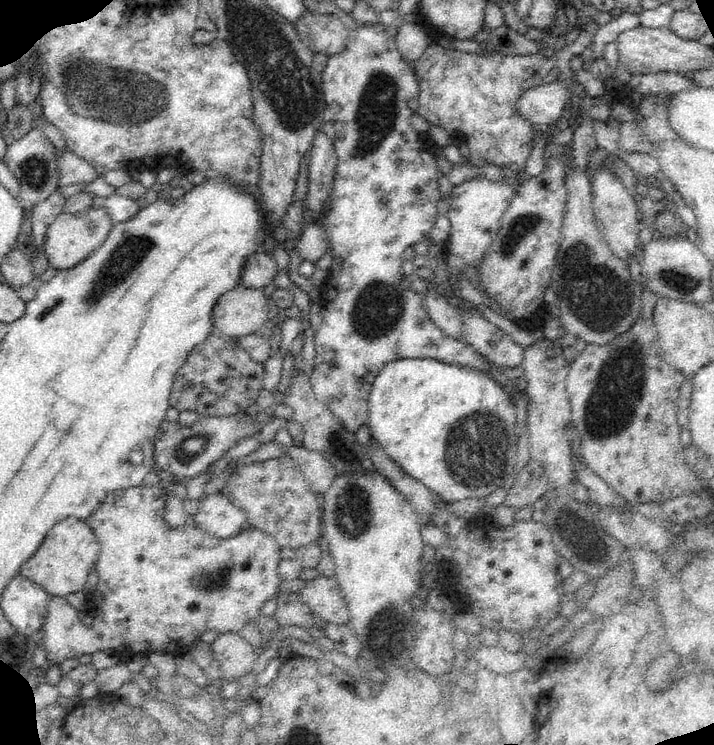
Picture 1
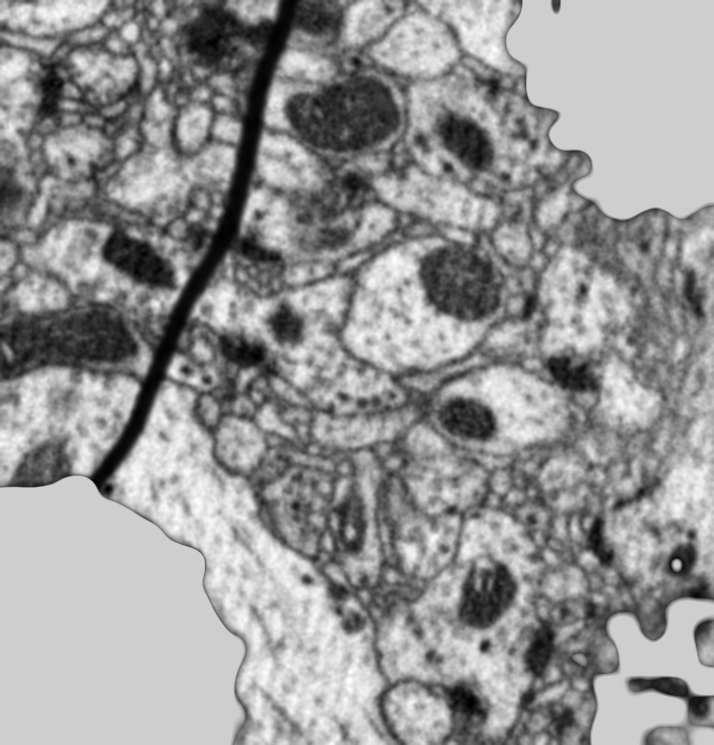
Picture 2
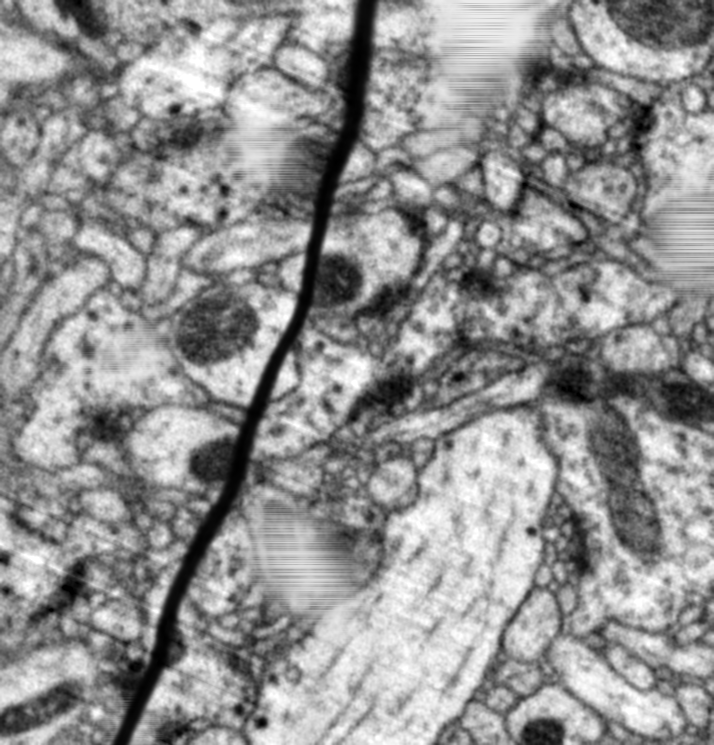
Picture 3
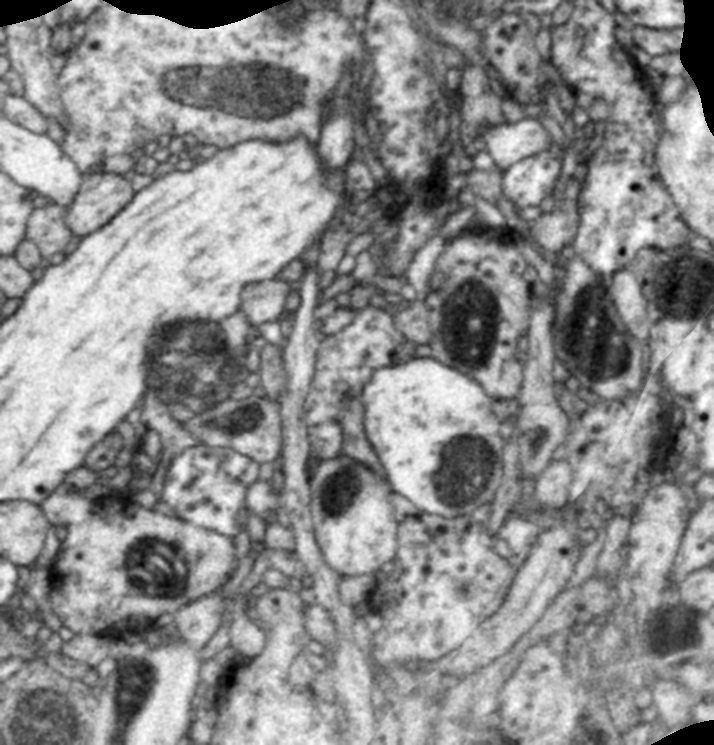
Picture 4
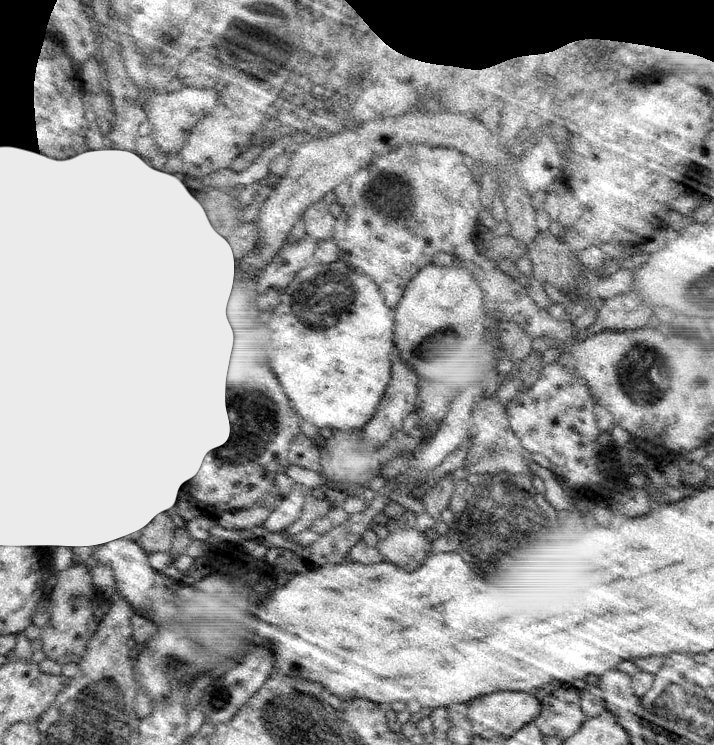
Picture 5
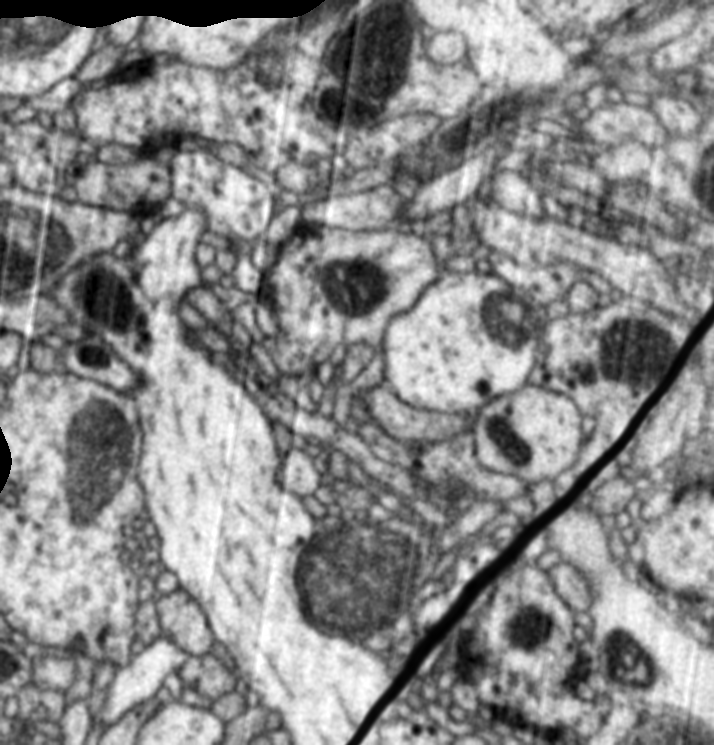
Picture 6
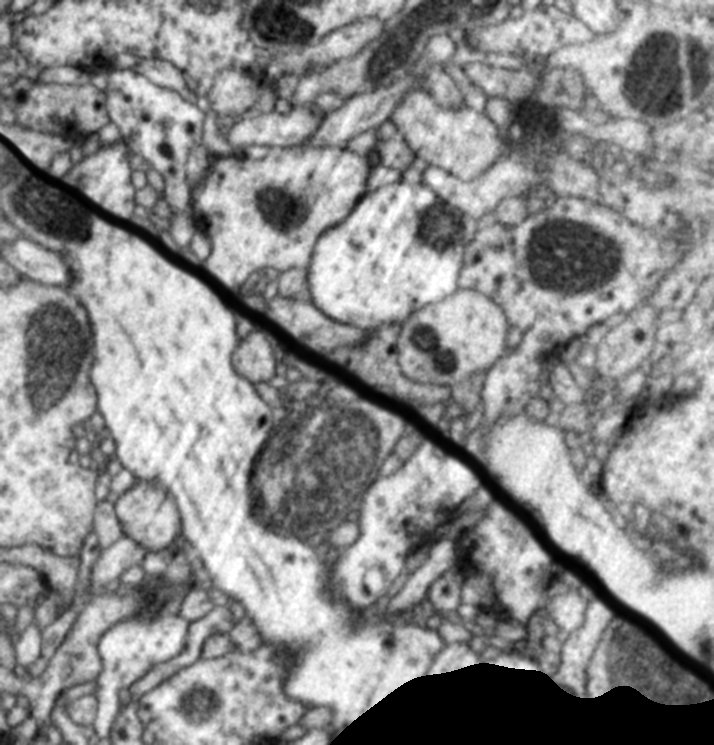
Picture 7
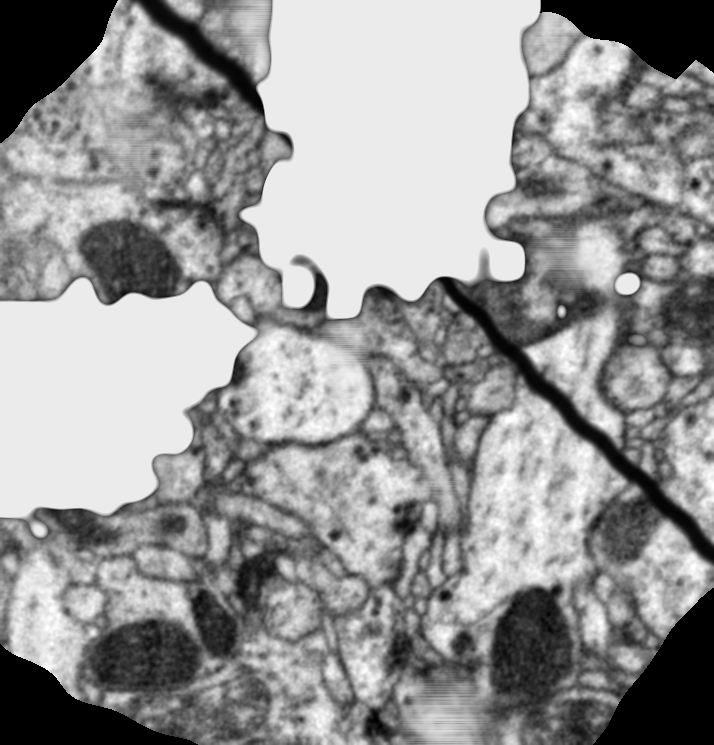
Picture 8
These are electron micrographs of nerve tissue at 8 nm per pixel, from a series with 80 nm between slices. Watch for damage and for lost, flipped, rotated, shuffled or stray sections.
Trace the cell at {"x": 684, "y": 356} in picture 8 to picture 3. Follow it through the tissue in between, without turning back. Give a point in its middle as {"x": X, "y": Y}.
{"x": 583, "y": 672}

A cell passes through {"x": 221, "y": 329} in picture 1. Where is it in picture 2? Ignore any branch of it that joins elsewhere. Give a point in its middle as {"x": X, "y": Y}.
{"x": 239, "y": 443}

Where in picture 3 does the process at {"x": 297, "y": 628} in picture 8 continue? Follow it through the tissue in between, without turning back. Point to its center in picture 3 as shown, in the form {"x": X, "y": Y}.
{"x": 409, "y": 188}

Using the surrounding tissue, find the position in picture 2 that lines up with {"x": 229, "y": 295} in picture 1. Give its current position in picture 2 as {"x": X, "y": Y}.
{"x": 218, "y": 456}

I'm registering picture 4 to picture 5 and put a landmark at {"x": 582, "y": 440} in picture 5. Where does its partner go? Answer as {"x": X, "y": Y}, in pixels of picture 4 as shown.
{"x": 172, "y": 479}

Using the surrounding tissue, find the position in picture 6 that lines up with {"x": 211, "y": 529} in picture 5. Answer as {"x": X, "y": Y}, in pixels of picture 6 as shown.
{"x": 253, "y": 290}

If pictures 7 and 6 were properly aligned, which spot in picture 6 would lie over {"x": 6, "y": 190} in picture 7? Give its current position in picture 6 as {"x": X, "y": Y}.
{"x": 53, "y": 285}

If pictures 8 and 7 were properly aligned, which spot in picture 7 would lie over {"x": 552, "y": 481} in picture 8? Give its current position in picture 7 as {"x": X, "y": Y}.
{"x": 146, "y": 327}

